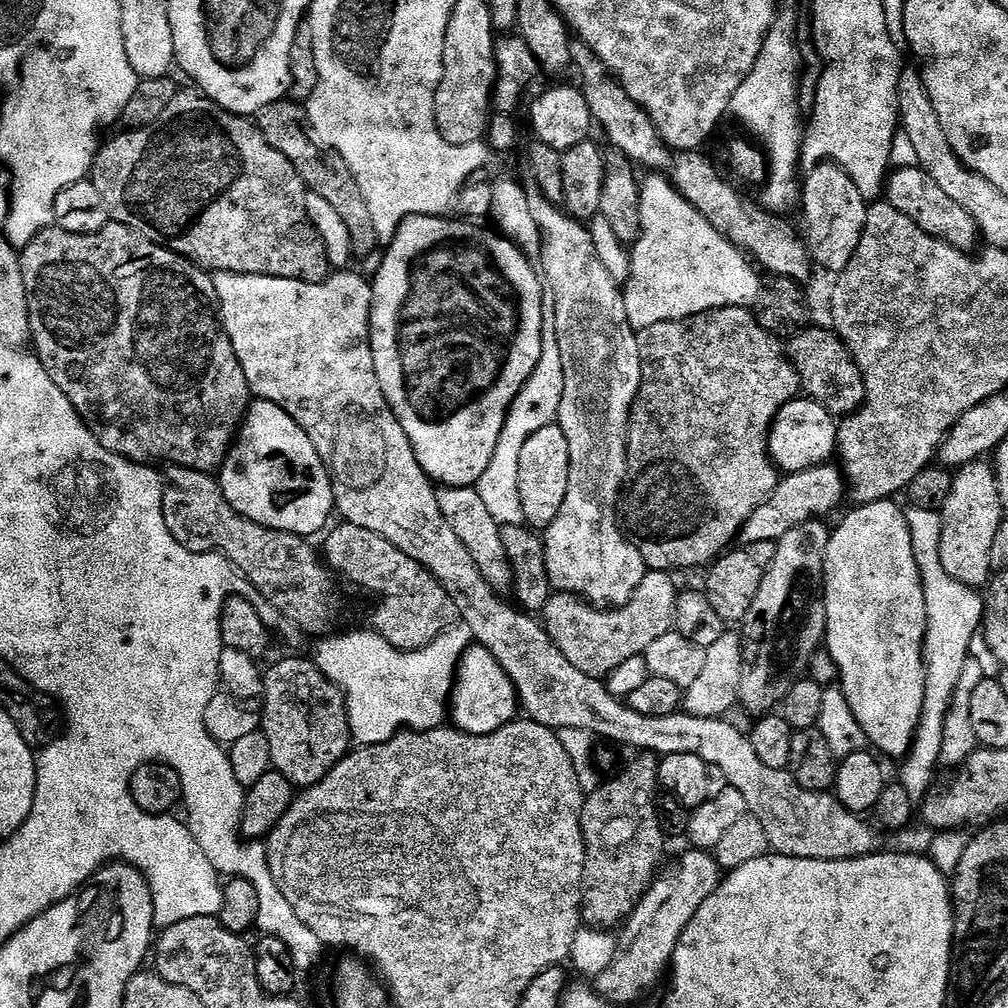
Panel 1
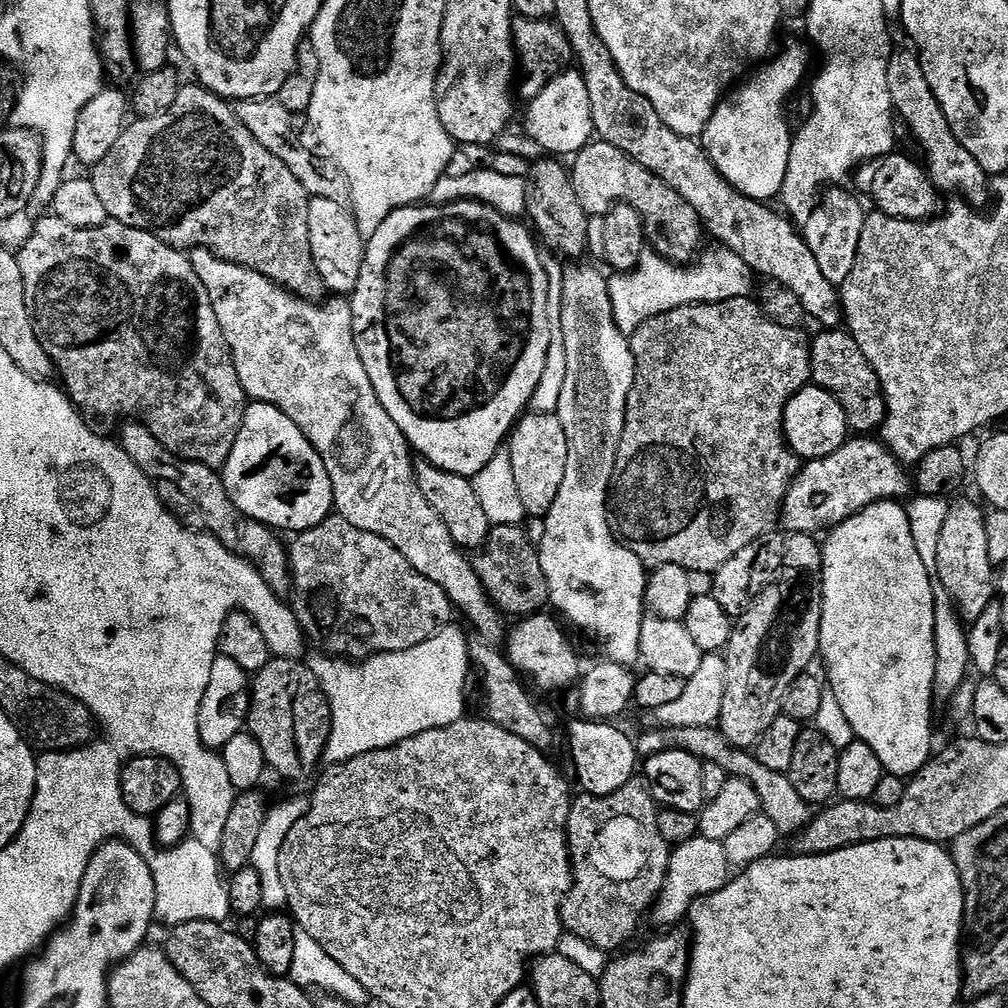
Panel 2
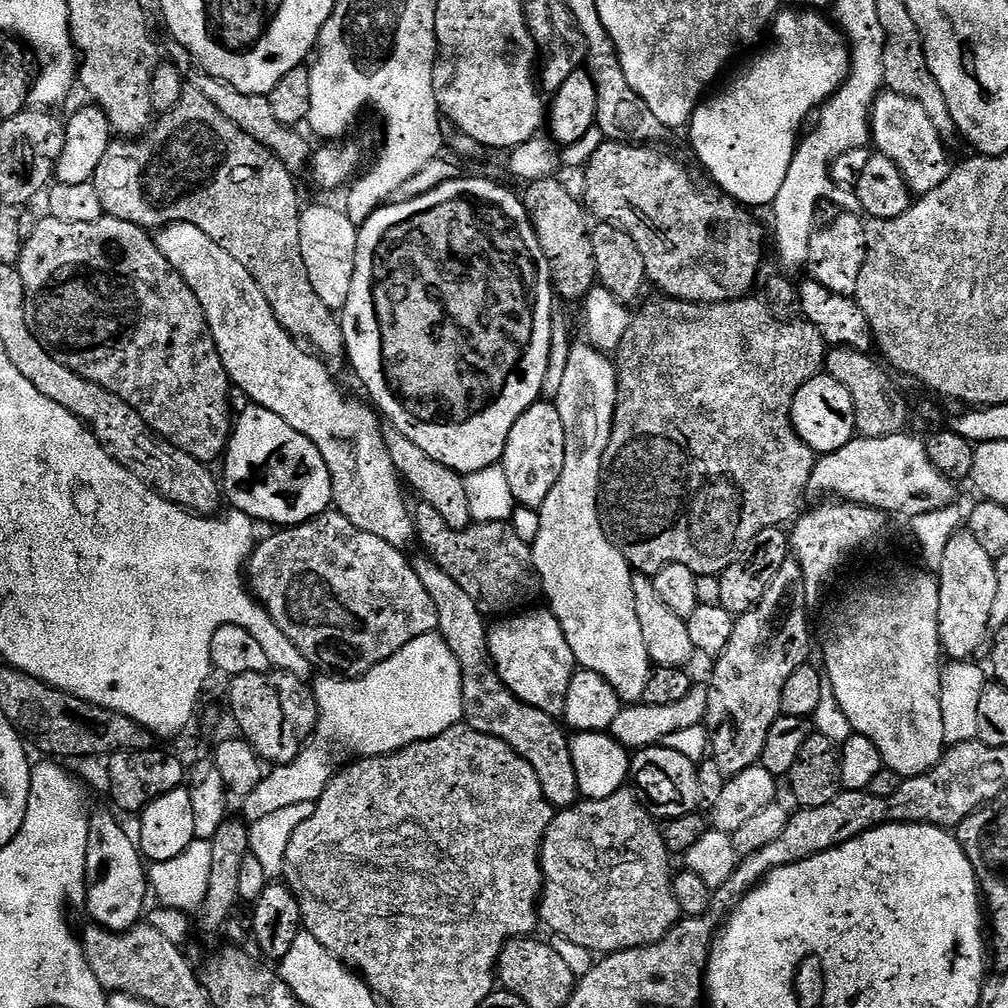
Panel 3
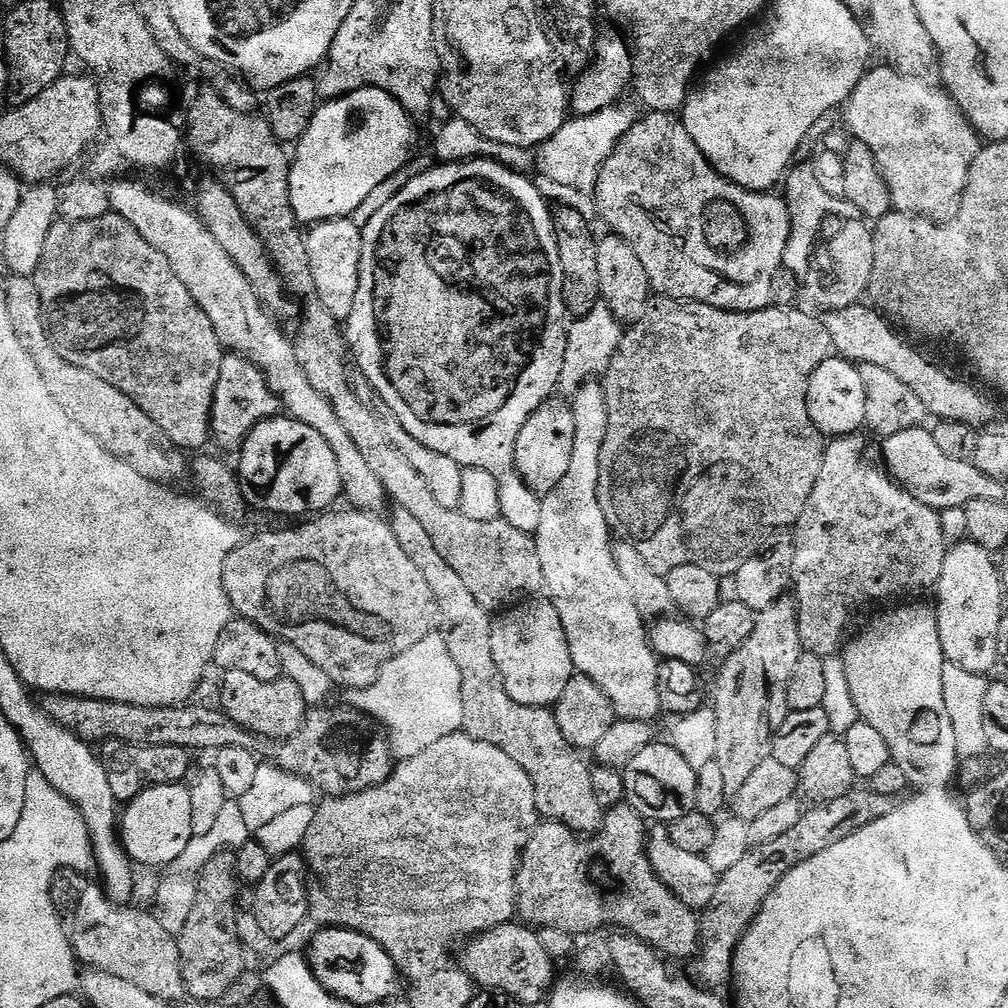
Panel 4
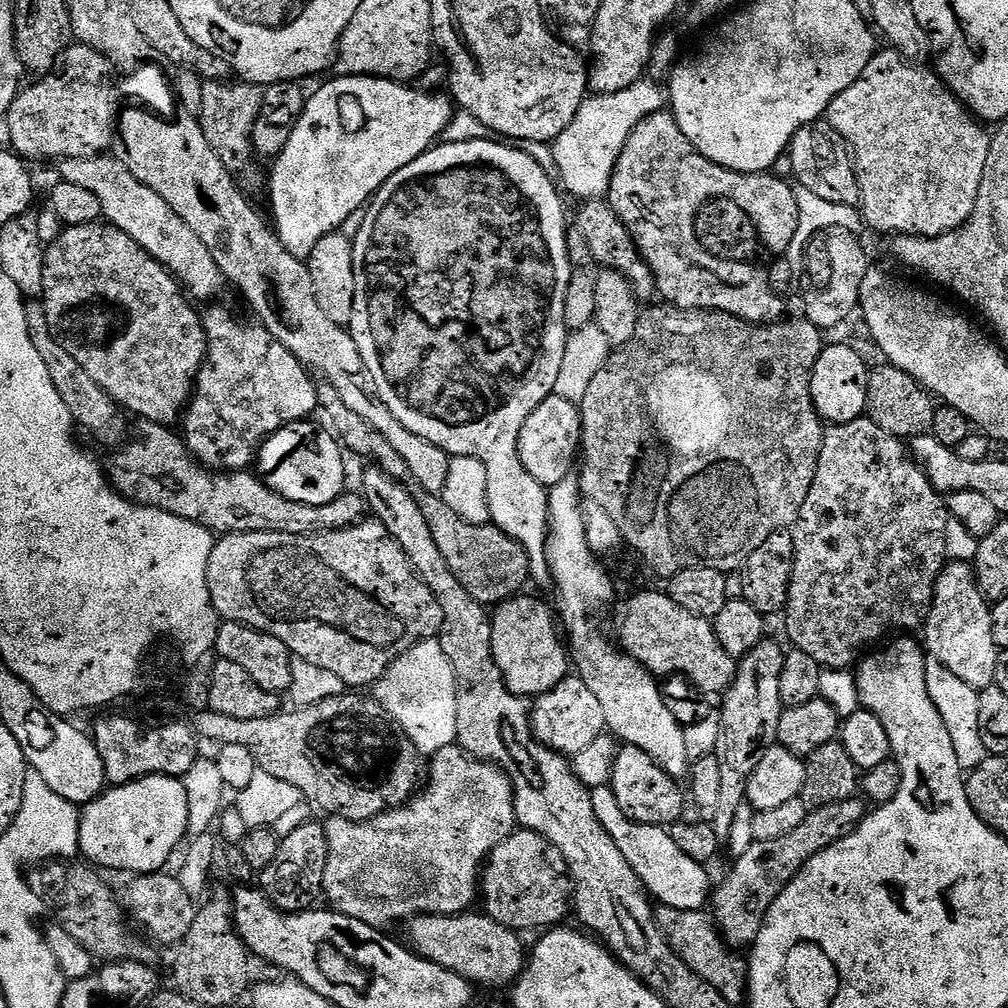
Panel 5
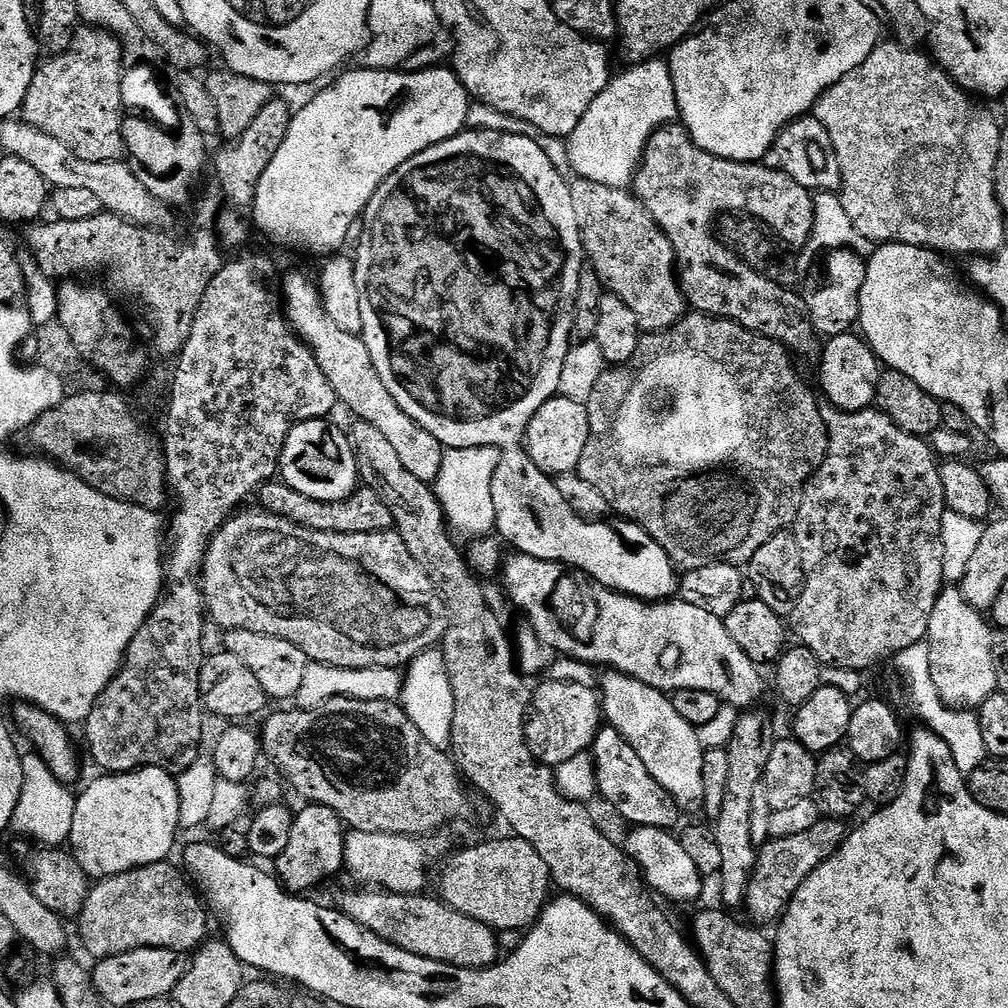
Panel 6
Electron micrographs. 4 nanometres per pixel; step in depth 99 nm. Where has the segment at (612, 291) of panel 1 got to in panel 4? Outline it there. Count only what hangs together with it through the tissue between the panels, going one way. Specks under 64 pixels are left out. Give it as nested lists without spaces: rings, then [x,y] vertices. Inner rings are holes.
[[[603,383],[583,384],[571,397],[570,407],[574,414],[574,454],[562,482],[558,482],[558,486],[554,486],[554,490],[539,501],[534,533],[542,561],[543,587],[547,599],[558,610],[558,618],[562,618],[562,630],[566,630],[573,669],[579,675],[590,678],[590,682],[594,682],[594,686],[598,686],[606,698],[610,698],[619,719],[652,722],[662,712],[658,698],[660,660],[652,648],[646,621],[638,614],[638,605],[634,603],[630,585],[618,570],[618,562],[614,562],[614,538],[606,522],[606,514],[602,514],[602,506],[598,502],[598,462],[602,458],[602,442],[606,442],[608,425]]]

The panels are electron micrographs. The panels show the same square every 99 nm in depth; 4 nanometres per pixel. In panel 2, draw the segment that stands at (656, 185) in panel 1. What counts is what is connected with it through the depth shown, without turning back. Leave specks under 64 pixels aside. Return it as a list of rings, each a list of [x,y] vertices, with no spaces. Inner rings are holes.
[[[723,246],[712,247],[716,248],[710,249],[709,252],[707,250],[701,251],[695,257],[694,262],[687,266],[680,262],[673,262],[666,256],[660,256],[655,250],[646,250],[633,272],[617,272],[609,275],[607,281],[610,290],[610,302],[614,310],[614,322],[618,326],[618,330],[630,334],[635,328],[642,326],[642,322],[646,322],[658,314],[667,314],[670,310],[682,306],[717,304],[743,296],[751,297],[754,292],[754,284],[752,288],[752,280],[754,281],[752,268],[746,266],[746,262],[742,262],[742,258],[738,258],[738,254],[734,254],[728,248]]]

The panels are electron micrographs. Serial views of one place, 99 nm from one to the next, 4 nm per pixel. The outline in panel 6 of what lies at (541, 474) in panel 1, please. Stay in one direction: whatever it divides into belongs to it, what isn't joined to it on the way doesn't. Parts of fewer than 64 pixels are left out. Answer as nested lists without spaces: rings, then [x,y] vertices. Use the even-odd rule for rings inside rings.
[[[557,394],[544,403],[542,410],[538,410],[534,418],[530,418],[523,447],[534,462],[534,466],[538,466],[538,470],[557,478],[577,471],[588,437],[590,437],[590,418],[587,417],[586,404],[579,404],[574,402],[574,398]]]

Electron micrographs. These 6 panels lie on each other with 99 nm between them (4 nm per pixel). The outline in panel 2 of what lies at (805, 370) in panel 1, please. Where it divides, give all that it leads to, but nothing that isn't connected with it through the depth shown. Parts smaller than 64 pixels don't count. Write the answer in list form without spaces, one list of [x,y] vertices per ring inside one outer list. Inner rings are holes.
[[[820,330],[810,340],[811,383],[826,390],[842,402],[849,429],[856,434],[872,434],[881,427],[888,414],[888,404],[880,385],[880,375],[872,369],[866,355],[858,348],[852,333],[847,330]]]

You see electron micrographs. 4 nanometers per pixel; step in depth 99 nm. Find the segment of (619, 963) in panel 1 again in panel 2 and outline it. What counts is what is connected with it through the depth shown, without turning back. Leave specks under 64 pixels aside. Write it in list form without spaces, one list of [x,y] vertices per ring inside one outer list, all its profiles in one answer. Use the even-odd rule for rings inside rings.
[[[702,835],[690,838],[690,842],[675,845],[668,854],[668,869],[660,897],[650,909],[650,917],[660,926],[680,926],[688,920],[688,911],[698,898],[711,896],[722,890],[730,879],[730,865],[723,843]]]

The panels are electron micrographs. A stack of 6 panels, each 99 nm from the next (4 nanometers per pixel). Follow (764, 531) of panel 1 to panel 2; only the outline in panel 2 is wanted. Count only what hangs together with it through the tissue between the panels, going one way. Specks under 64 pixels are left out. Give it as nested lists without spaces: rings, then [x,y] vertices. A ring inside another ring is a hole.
[[[849,439],[838,450],[834,450],[834,454],[821,460],[809,460],[801,467],[786,494],[784,505],[780,508],[779,527],[788,534],[820,534],[820,531],[823,533],[838,527],[842,522],[846,522],[846,518],[858,514],[874,502],[899,501],[909,495],[908,486],[910,490],[910,476],[904,472],[907,472],[905,465],[901,464],[896,455],[879,439]]]

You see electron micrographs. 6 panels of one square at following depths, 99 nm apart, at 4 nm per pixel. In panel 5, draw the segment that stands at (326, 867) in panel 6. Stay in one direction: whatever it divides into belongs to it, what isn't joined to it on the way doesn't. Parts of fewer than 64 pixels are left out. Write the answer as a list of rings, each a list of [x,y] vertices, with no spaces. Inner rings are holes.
[[[300,824],[288,833],[283,833],[274,862],[270,862],[270,866],[259,873],[259,887],[279,912],[307,912],[315,905],[312,903],[316,896],[318,900],[323,893],[327,857],[328,843],[324,824]]]

